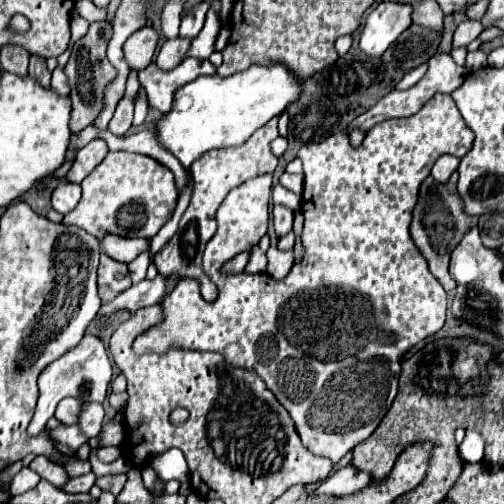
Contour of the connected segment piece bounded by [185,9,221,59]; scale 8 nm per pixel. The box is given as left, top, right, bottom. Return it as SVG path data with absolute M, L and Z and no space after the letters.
M209 9L203 29L201 29L201 33L191 41L189 55L185 55L185 57L207 59L207 57L213 53L213 45L215 45L215 37L217 37L219 29L221 29L221 23L219 23L219 19L217 19L215 11L213 11L213 9Z

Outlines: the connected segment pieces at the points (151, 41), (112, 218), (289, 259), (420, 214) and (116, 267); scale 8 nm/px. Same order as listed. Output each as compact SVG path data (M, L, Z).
M149 25L139 29L135 35L131 35L123 47L129 67L133 67L137 71L147 67L155 55L157 43L159 43L159 33Z
M107 153L105 161L97 165L97 169L81 183L83 197L79 205L63 217L63 223L77 225L97 237L99 241L105 235L119 235L119 237L143 237L151 239L163 227L163 219L153 215L155 205L167 205L175 209L177 205L177 185L173 173L159 165L155 159L139 155L139 153Z
M269 247L266 257L269 259L266 272L273 275L273 279L283 279L291 271L295 261L293 251L279 251L277 247Z
M457 173L449 179L445 187L433 181L433 177L427 177L419 191L419 203L413 211L413 223L411 223L411 239L415 241L417 249L423 253L423 257L429 263L429 271L435 275L435 279L443 285L445 291L455 289L455 281L449 275L449 255L461 241L461 237L471 227L471 217L465 215L461 197L457 195Z
M101 253L101 265L99 265L99 297L103 303L111 301L117 293L125 291L131 285L129 271L125 263L119 263L105 253Z

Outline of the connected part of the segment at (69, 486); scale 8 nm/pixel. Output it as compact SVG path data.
M87 473L83 477L75 477L75 479L69 479L63 487L59 487L61 491L65 493L89 493L89 489L93 487L95 483L95 475L93 473Z

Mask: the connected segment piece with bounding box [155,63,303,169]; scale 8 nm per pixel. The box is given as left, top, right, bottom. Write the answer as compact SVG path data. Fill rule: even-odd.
M283 63L251 65L231 77L197 77L175 91L173 109L155 123L159 143L169 149L185 169L191 167L205 151L215 147L241 145L249 135L263 127L269 119L279 117L291 103L301 97L303 81Z

